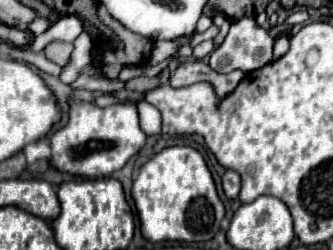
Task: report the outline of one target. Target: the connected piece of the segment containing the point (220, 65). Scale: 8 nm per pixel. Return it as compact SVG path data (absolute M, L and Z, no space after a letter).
M244 17L244 19L232 23L224 43L212 51L208 65L218 73L230 73L236 69L254 71L272 61L272 43L274 43L274 39L268 35L266 29L256 25L255 17Z

